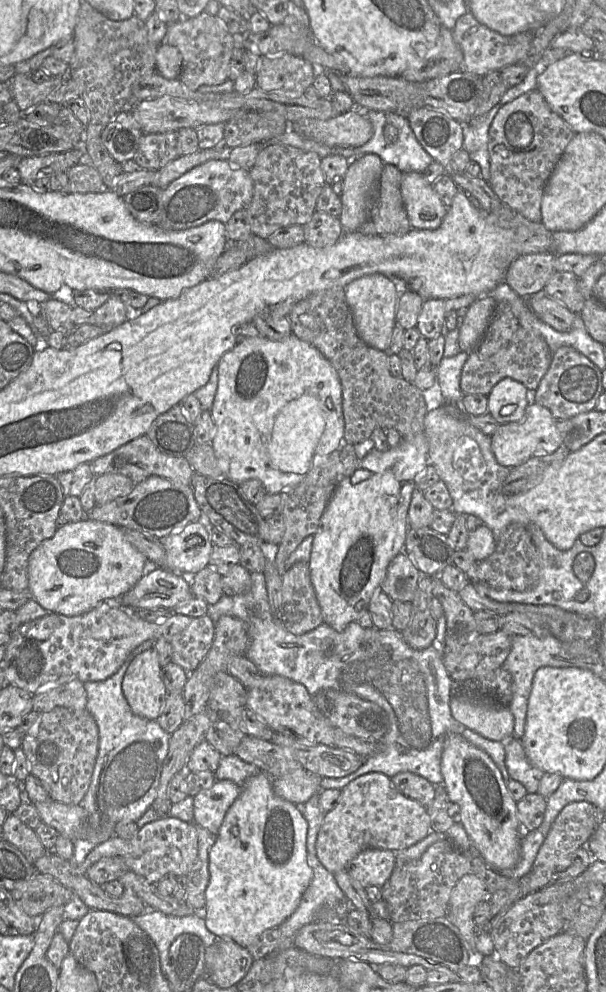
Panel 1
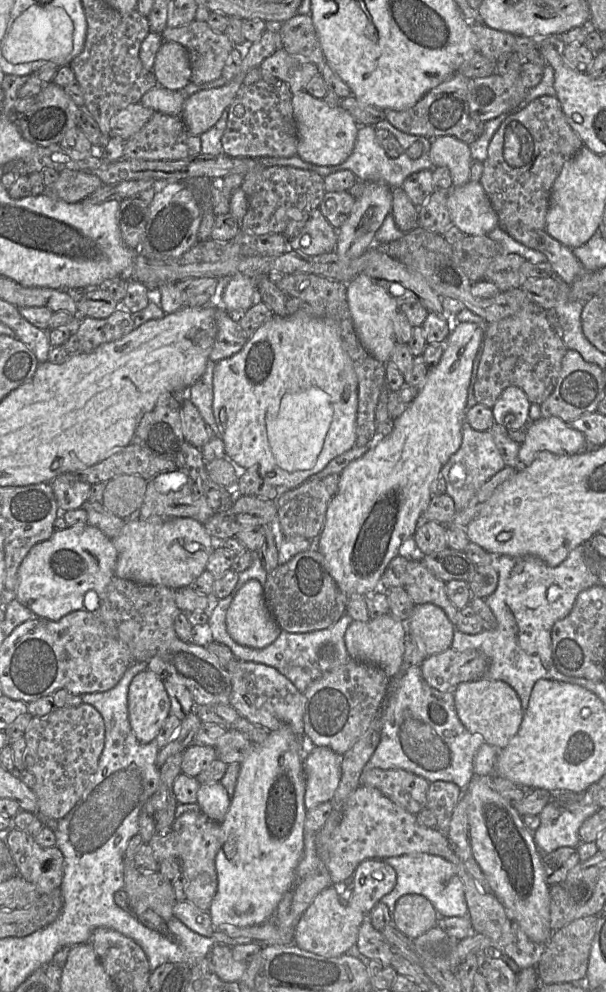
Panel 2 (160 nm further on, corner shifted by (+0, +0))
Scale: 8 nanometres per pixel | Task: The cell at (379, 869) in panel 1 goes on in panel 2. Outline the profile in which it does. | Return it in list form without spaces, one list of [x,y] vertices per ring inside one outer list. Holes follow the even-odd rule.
[[[367,859],[357,866],[352,876],[352,896],[346,905],[339,901],[337,886],[331,885],[322,890],[303,913],[294,933],[294,943],[299,948],[325,957],[337,957],[356,951],[360,925],[369,919],[375,904],[393,890],[397,873],[382,859]]]

